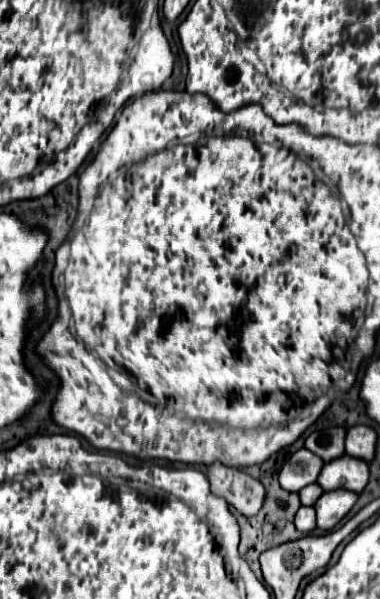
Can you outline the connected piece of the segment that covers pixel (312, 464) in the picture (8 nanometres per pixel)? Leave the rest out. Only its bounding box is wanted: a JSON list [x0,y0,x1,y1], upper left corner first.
[280,449,324,491]

